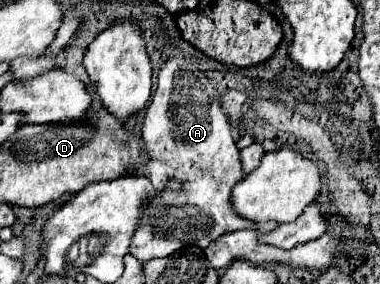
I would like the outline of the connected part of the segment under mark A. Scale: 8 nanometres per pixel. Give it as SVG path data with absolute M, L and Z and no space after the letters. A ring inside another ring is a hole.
M172 58L166 60L164 68L158 76L158 88L152 98L152 104L146 110L144 126L142 126L142 142L144 150L148 152L150 160L138 168L130 168L130 174L142 174L150 178L150 182L160 190L160 196L148 198L146 206L140 214L138 226L134 230L132 242L128 252L140 260L148 262L152 258L166 258L174 252L178 252L184 246L200 246L206 248L210 242L214 242L218 236L242 230L242 228L254 228L254 222L246 222L244 218L238 218L230 206L230 190L236 182L242 180L242 162L240 162L240 150L236 148L236 142L230 132L228 118L216 100L216 92L204 72L200 72L192 62L184 58ZM166 180L176 180L180 184L178 190L164 190Z

